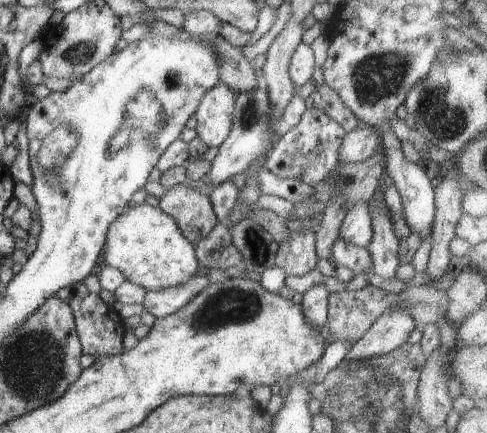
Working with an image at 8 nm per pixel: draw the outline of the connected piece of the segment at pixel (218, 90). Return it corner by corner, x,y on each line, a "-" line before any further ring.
218,83
204,95
196,110
196,134
208,148
219,148
232,127
235,93
228,85

